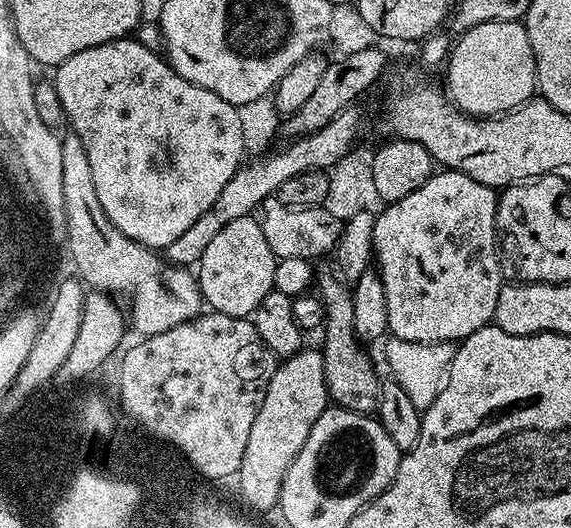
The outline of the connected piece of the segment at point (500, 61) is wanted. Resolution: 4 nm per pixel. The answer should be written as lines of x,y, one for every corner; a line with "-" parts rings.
512,19
475,25
464,31
452,44
444,71
444,86
451,102
474,117
504,115
534,98
537,91
535,53
531,41
524,22

